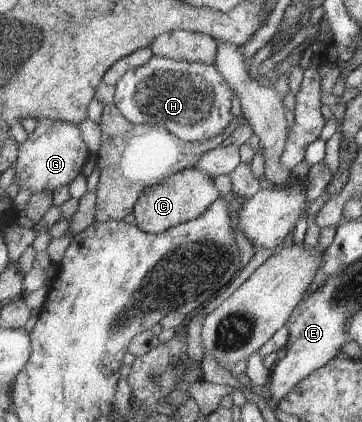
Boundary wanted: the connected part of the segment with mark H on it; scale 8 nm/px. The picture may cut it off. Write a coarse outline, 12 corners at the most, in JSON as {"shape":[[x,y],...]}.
{"shape":[[154,55],[115,87],[130,122],[184,142],[236,118],[215,64]]}

